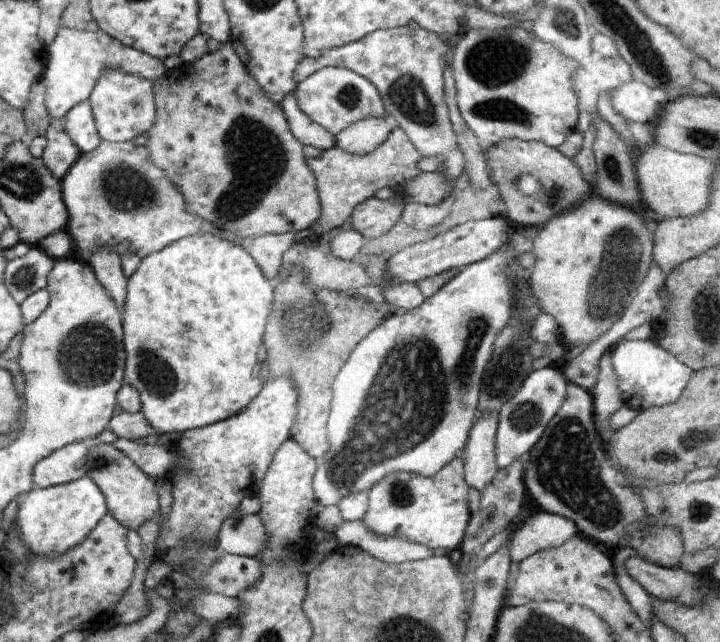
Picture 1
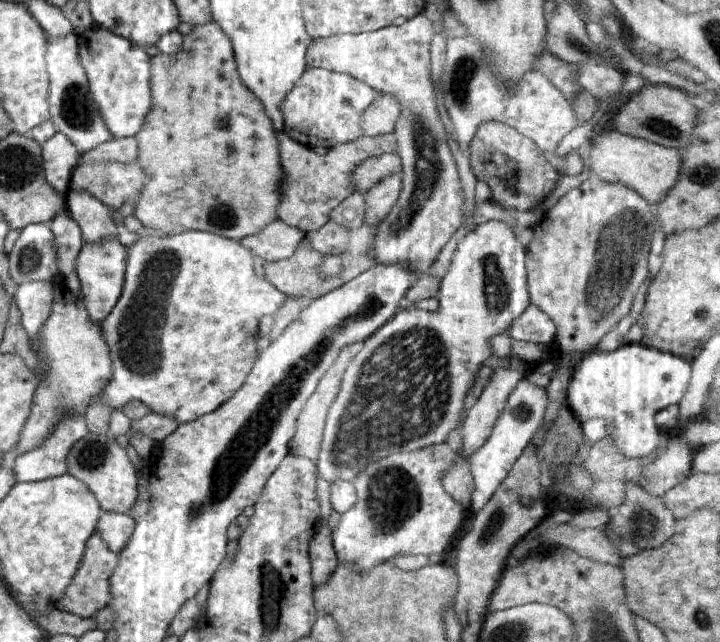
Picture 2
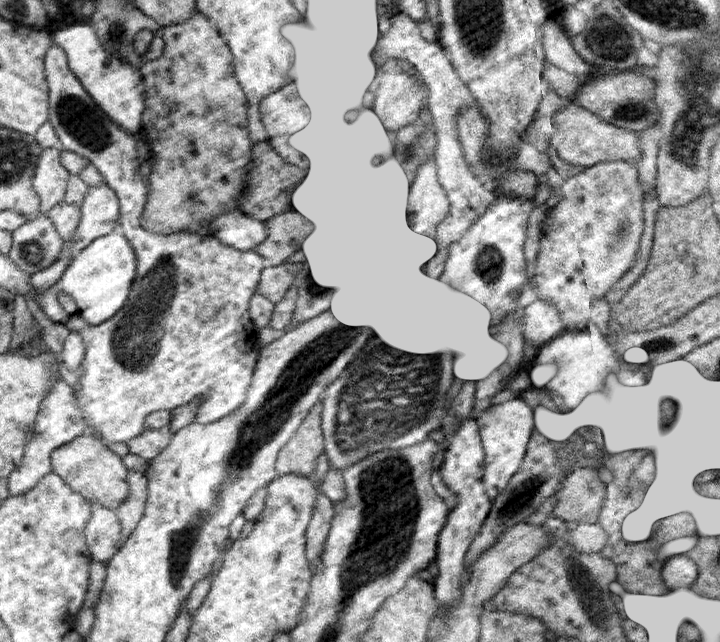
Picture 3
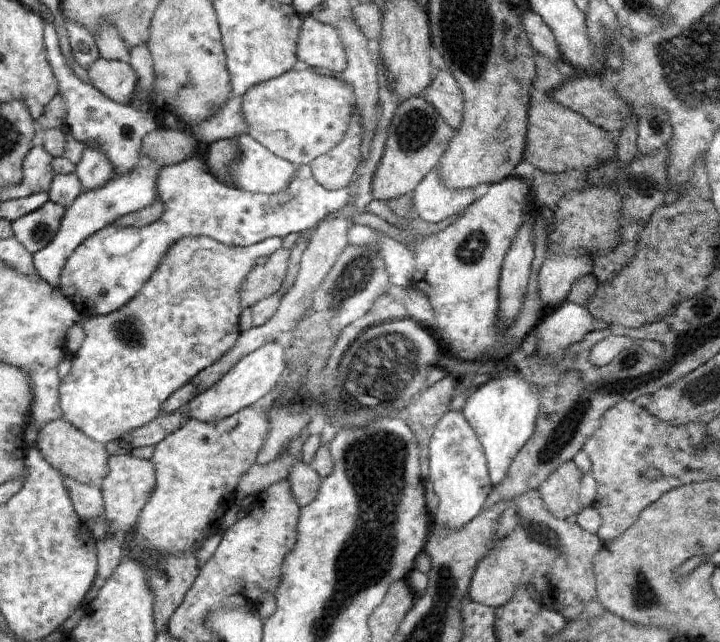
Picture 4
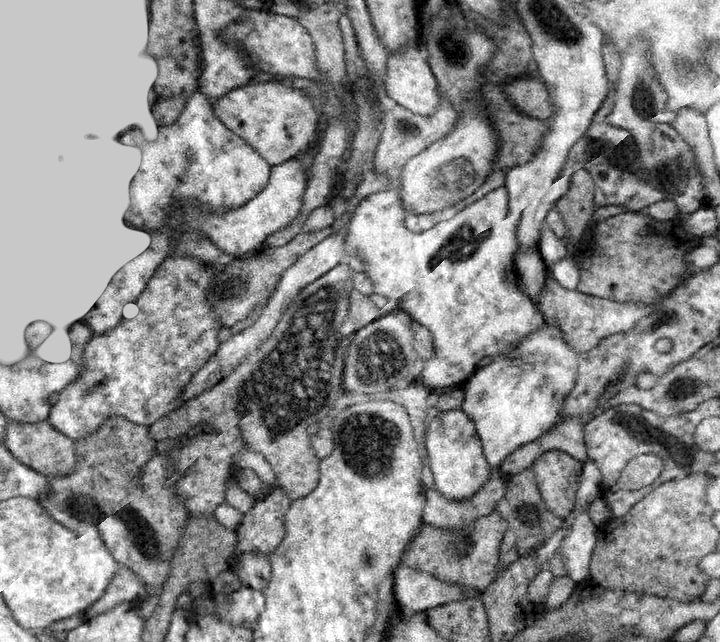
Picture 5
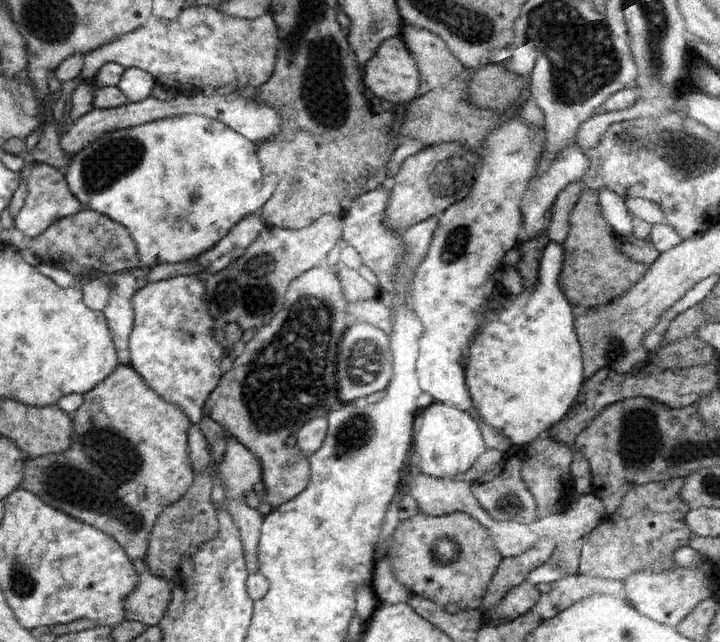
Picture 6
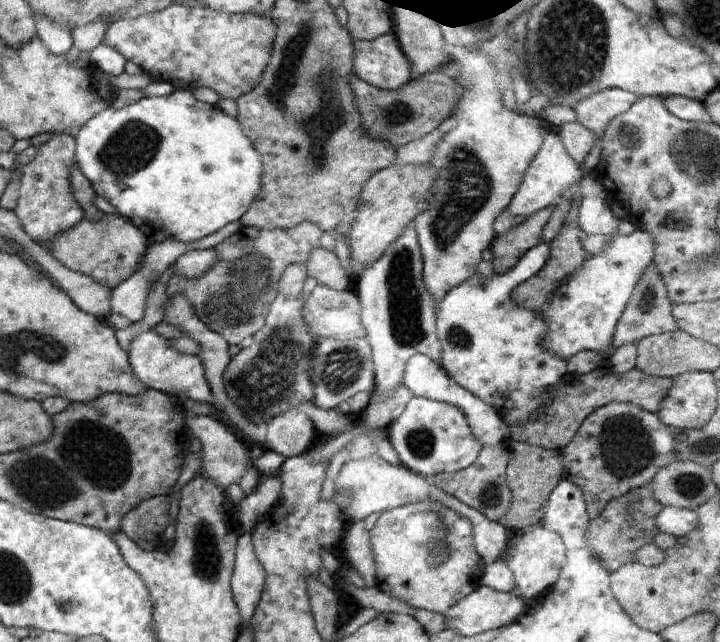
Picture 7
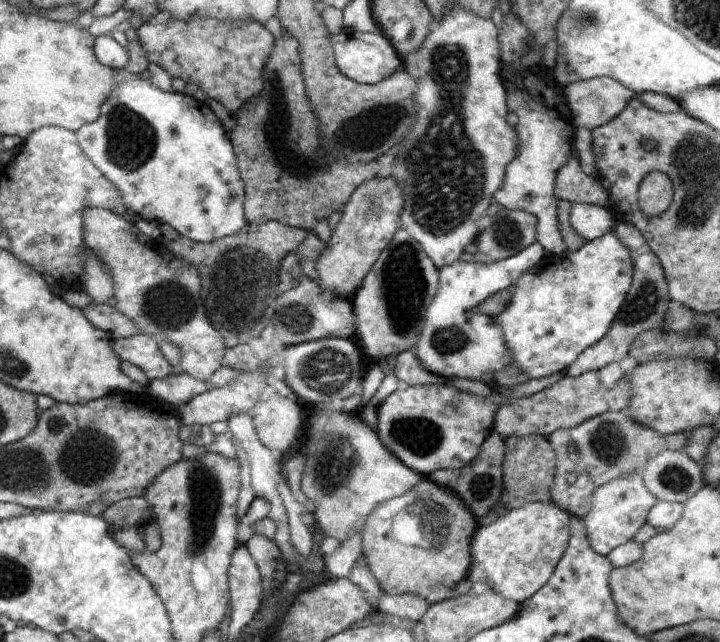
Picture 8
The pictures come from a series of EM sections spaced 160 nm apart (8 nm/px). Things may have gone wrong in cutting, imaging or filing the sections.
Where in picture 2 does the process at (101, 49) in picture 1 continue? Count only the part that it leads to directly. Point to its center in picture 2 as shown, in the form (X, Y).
(58, 26)

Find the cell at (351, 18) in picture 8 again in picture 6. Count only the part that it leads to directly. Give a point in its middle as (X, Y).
(373, 11)

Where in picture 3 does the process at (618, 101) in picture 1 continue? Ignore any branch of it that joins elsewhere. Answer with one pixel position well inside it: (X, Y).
(559, 53)

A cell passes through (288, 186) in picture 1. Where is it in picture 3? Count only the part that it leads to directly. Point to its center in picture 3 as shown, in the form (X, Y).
(195, 119)

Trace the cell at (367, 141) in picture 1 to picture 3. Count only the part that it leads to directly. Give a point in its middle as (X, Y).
(397, 107)

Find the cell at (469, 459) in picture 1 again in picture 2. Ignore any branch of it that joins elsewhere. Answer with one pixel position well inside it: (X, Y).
(476, 428)

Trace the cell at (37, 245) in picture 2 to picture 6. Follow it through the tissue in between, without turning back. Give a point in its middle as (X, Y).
(50, 199)

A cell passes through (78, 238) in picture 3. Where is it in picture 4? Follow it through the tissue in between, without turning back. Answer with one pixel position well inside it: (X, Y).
(94, 171)

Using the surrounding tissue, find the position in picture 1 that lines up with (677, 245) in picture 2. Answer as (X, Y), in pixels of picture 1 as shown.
(677, 245)

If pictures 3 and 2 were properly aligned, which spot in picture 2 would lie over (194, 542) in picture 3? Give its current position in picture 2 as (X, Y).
(192, 533)

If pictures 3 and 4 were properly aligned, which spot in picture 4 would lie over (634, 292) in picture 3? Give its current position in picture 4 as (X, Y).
(636, 301)

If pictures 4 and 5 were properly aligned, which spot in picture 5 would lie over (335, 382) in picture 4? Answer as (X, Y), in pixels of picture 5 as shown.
(344, 376)

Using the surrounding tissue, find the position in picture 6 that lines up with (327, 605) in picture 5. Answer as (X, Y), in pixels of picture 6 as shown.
(326, 607)

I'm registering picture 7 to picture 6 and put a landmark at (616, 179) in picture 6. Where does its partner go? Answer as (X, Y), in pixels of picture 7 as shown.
(608, 183)

